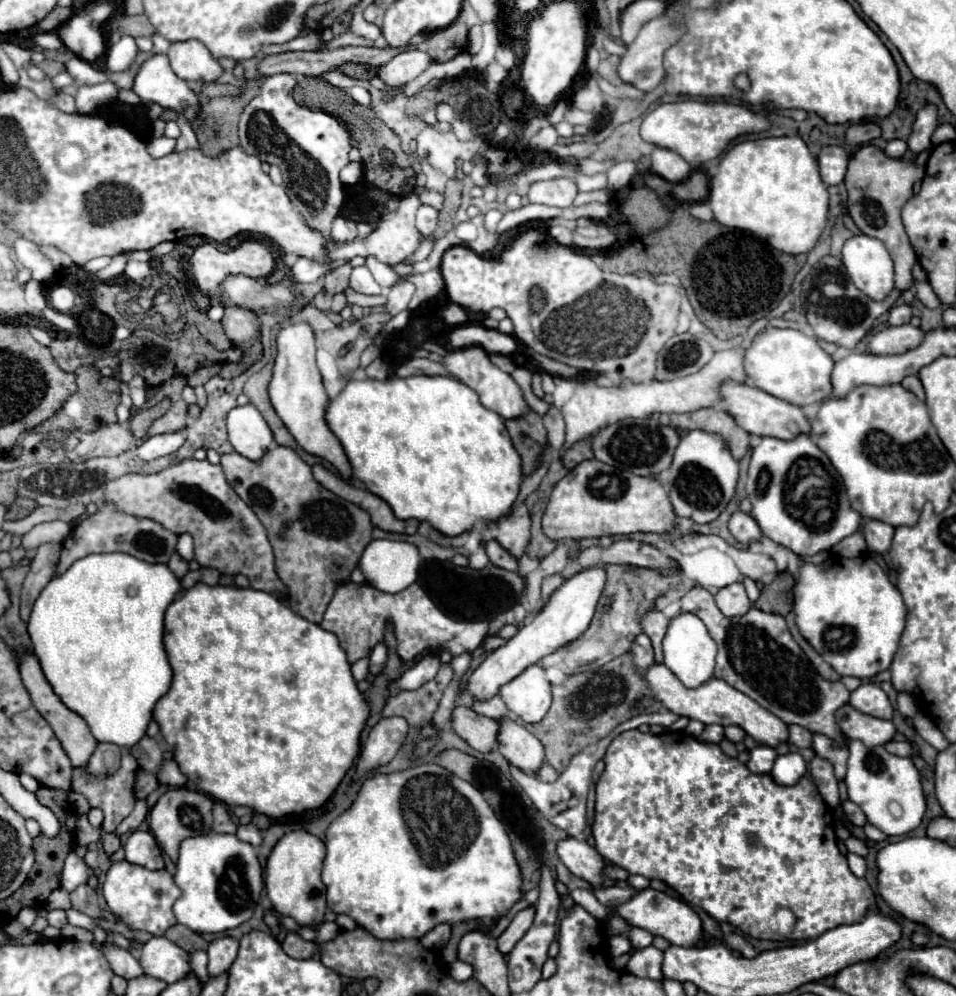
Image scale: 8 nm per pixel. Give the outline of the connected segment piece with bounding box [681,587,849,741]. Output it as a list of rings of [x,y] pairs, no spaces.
[[[693,587],[681,597],[683,611],[695,613],[709,629],[717,643],[715,677],[749,695],[761,707],[777,715],[785,723],[795,723],[811,733],[825,733],[835,741],[843,741],[835,721],[835,711],[849,701],[849,691],[841,681],[825,681],[811,667],[801,647],[793,641],[781,615],[769,615],[751,607],[741,617],[725,617],[715,605],[713,595],[703,587]]]

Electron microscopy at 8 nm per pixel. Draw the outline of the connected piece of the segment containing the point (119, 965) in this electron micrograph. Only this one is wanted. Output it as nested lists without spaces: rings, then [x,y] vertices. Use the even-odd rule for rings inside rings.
[[[103,943],[103,949],[101,949],[107,957],[107,961],[111,963],[111,969],[125,977],[125,979],[133,979],[133,977],[139,977],[143,975],[143,969],[139,965],[139,961],[127,951],[127,949],[121,949],[117,947],[115,943]]]

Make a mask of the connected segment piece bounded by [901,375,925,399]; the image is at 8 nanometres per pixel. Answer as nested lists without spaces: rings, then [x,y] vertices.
[[[909,375],[909,377],[905,377],[905,379],[901,381],[901,385],[903,385],[907,391],[915,393],[919,399],[925,399],[925,391],[923,391],[923,385],[921,385],[921,381],[919,381],[917,375]]]

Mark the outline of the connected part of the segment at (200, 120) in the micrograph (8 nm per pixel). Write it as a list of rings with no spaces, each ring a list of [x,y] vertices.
[[[249,79],[243,83],[243,93],[237,97],[215,97],[203,103],[203,109],[197,117],[191,119],[201,151],[205,155],[219,155],[225,149],[239,145],[237,139],[237,123],[245,105],[261,91],[261,83],[257,79]]]

